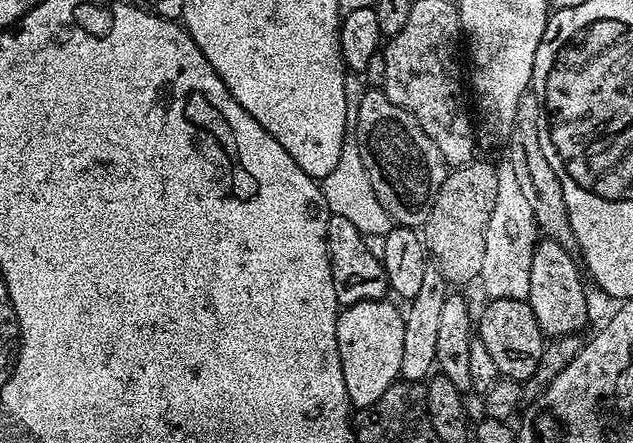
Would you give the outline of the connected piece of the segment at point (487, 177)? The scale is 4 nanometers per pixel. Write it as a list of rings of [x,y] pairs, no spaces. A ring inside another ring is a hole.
[[[478,162],[464,163],[447,174],[424,224],[424,246],[429,258],[450,285],[470,283],[473,279],[475,282],[482,274],[486,230],[496,201],[498,168],[493,162]]]

